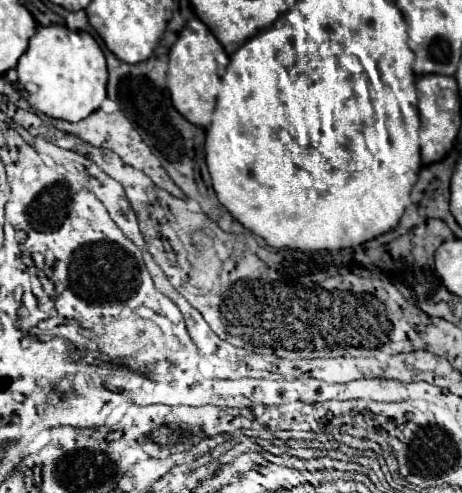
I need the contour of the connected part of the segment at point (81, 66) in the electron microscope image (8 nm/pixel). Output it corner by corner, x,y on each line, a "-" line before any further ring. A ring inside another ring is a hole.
40,26
30,38
28,50
16,66
18,84
28,92
28,104
50,118
80,122
106,98
108,68
98,42
88,32
72,32
66,26

